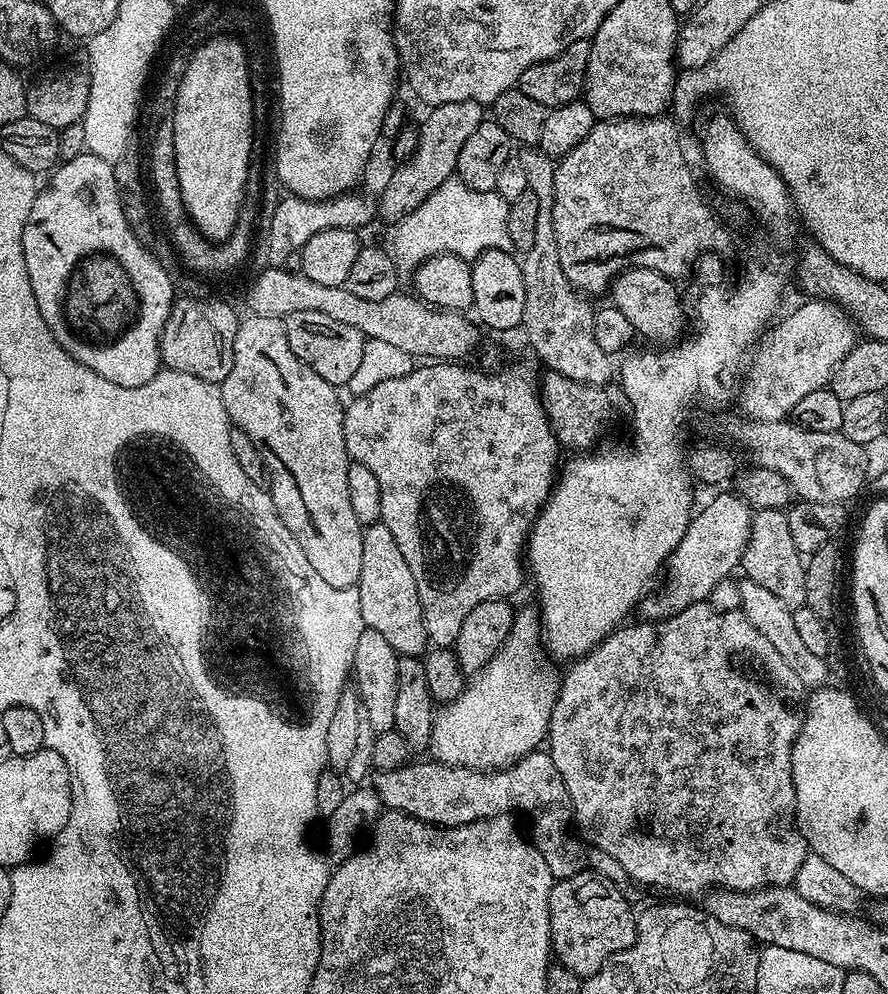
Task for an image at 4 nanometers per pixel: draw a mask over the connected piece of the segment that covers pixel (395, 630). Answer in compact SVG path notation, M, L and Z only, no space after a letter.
M383 522L364 528L362 574L355 590L365 628L378 630L378 634L394 646L399 657L425 655L429 643L426 622L422 618L422 602L418 602L418 582L414 582L414 574L410 574L410 566L406 566L406 558L402 558L394 534L386 530Z

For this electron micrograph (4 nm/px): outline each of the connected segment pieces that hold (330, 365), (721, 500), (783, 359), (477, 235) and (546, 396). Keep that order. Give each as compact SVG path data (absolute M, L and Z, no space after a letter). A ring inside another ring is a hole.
M298 310L298 314L290 314L283 317L284 329L286 330L286 342L290 342L290 350L318 378L326 378L334 386L346 386L350 378L354 378L354 370L362 363L365 337L354 326L346 322L338 322L327 314L318 310Z
M724 491L728 492L714 497L700 513L697 511L689 519L686 534L682 534L682 542L678 542L666 561L669 572L664 589L657 596L649 595L643 601L645 621L665 620L686 606L707 601L710 590L714 590L718 582L729 579L735 568L737 571L741 567L746 542L750 538L753 511L735 491Z
M808 298L805 301L805 304L798 305L789 316L781 315L771 325L772 332L771 328L765 331L751 349L752 361L744 372L744 389L741 392L739 389L738 392L738 400L740 396L740 404L744 407L743 415L749 420L778 422L791 417L794 406L798 406L798 402L802 402L806 394L814 394L814 390L829 387L838 362L842 362L842 358L850 354L850 350L858 342L856 325L837 304L819 298Z
M458 178L438 186L405 220L395 225L390 255L396 262L401 277L413 275L420 264L438 255L460 256L469 262L483 254L487 248L512 248L506 230L508 203L496 192L470 190Z
M545 371L544 381L541 379L538 384L540 400L544 404L544 413L548 415L548 421L552 427L552 433L556 435L557 440L565 449L576 448L572 450L592 450L597 447L596 444L604 436L604 431L608 428L608 423L612 420L612 404L608 401L607 391L603 387L596 385L583 384L566 378L566 375Z

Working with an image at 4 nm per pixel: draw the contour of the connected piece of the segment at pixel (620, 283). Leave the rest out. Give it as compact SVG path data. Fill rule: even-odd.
M625 268L610 285L611 303L618 310L622 310L622 314L626 314L626 319L630 326L634 326L637 337L646 336L656 346L671 345L685 335L684 304L672 284L675 283L661 272L649 268Z

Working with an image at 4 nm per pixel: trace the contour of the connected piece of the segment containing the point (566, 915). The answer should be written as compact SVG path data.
M585 870L578 876L553 883L550 890L550 934L552 935L552 952L555 959L571 970L575 976L587 978L595 974L614 954L626 950L636 937L637 913L632 912L628 900L621 889L603 876L597 876Z

